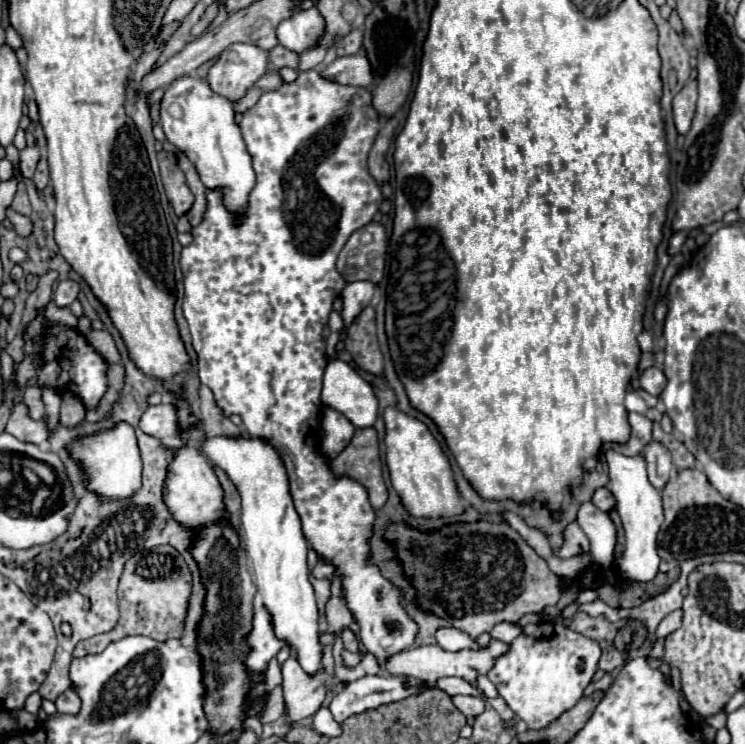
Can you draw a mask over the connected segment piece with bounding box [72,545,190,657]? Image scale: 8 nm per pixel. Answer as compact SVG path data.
M160 545L146 553L136 553L126 561L124 573L118 583L118 605L120 605L118 625L108 633L80 641L72 655L84 657L100 653L110 641L118 641L128 635L146 635L156 641L180 639L188 597L190 597L190 571L182 561L182 557L178 555L178 551L174 551L174 547Z

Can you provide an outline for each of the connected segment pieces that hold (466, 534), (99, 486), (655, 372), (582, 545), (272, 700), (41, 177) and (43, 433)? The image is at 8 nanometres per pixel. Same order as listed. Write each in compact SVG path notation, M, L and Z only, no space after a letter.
M460 523L446 525L442 531L434 535L422 535L420 531L408 525L388 525L386 537L396 543L398 557L402 559L406 575L412 579L412 585L418 591L418 603L422 609L430 609L438 615L450 615L452 625L470 637L478 637L480 633L492 631L492 627L500 621L516 623L526 613L536 613L548 605L554 605L560 599L558 577L548 569L546 561L536 555L536 551L514 531L508 523Z
M118 423L112 429L98 431L88 437L76 437L66 445L70 457L84 471L86 489L108 501L130 499L142 485L142 459L136 443L136 431L128 423Z
M648 367L648 369L640 375L638 383L640 383L640 387L642 387L644 391L648 391L650 395L660 395L662 389L664 389L664 385L666 385L666 377L664 377L662 369L658 369L658 367Z
M570 523L570 527L566 527L564 539L566 539L564 541L564 547L558 553L558 557L562 557L562 559L568 559L568 557L574 557L574 555L580 555L580 553L588 553L590 551L588 537L578 527L578 523Z
M278 685L270 697L266 699L266 705L264 705L264 713L262 713L262 723L272 723L276 719L280 719L280 703L282 703L282 711L286 711L286 703L284 703L284 697L282 697L282 685Z
M42 157L40 161L38 161L38 167L36 167L36 173L34 173L34 185L38 187L38 189L44 189L46 185L48 185L48 163L46 163L46 159Z
M16 403L6 425L6 433L14 435L18 441L42 445L48 439L48 429L44 423L36 423L28 415L28 407L24 403Z

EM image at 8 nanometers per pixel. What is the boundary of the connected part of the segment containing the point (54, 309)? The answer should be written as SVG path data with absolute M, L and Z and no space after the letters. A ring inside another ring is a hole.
M53 299L46 308L45 317L50 322L77 329L78 319L72 314L70 307L60 308L54 303Z

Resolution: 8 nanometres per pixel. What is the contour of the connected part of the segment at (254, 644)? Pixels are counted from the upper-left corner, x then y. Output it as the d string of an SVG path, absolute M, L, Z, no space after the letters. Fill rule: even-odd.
M256 597L254 627L252 627L252 633L248 635L248 643L252 647L252 653L248 655L246 663L248 663L250 671L258 671L258 673L264 673L266 671L266 663L286 645L286 641L276 637L270 613L262 605L260 597Z

